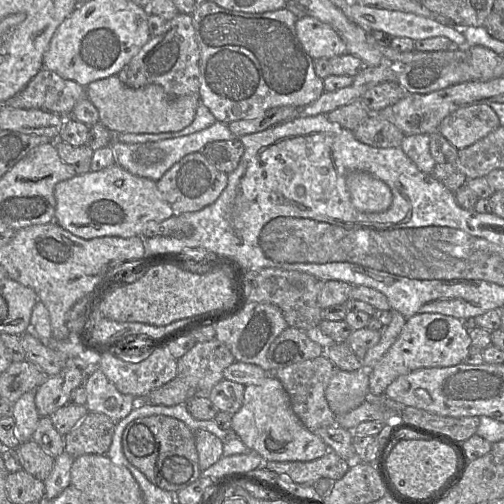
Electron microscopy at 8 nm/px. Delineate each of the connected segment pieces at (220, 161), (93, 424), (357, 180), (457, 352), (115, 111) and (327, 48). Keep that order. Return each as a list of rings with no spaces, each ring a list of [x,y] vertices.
[[[234,138],[210,142],[200,152],[216,169],[228,175],[237,168],[244,149],[241,140]]]
[[[88,412],[85,418],[64,436],[64,451],[74,459],[85,455],[106,455],[115,423],[103,413]]]
[[[367,172],[349,173],[346,177],[346,185],[353,206],[360,212],[384,212],[392,203],[390,188]]]
[[[422,313],[407,318],[398,338],[388,351],[373,368],[367,369],[370,394],[384,394],[387,386],[398,376],[413,370],[462,363],[471,346],[468,332],[460,319],[439,313]]]
[[[117,75],[89,83],[86,93],[99,112],[99,122],[113,134],[178,132],[193,122],[200,104],[199,96],[172,97],[157,84],[149,84],[138,89],[127,87]]]
[[[306,15],[296,21],[295,28],[304,50],[313,59],[332,59],[347,53],[346,45],[338,33],[317,18]]]

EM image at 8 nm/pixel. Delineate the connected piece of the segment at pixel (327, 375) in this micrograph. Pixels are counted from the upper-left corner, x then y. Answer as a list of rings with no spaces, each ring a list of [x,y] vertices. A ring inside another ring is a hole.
[[[324,355],[298,362],[268,374],[275,376],[289,395],[294,413],[302,424],[314,432],[320,427],[336,424],[336,416],[326,400],[326,388],[335,372],[334,364]]]

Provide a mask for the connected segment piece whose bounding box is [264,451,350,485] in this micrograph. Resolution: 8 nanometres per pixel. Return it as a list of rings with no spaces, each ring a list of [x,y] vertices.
[[[328,451],[312,461],[264,461],[264,466],[302,485],[313,485],[320,478],[339,480],[350,467],[349,463],[334,451]]]

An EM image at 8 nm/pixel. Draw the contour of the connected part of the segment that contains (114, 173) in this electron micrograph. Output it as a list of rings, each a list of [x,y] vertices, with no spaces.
[[[116,163],[99,171],[90,170],[58,182],[54,187],[54,196],[54,222],[83,239],[141,235],[149,222],[160,222],[174,215],[155,181],[136,176]]]

